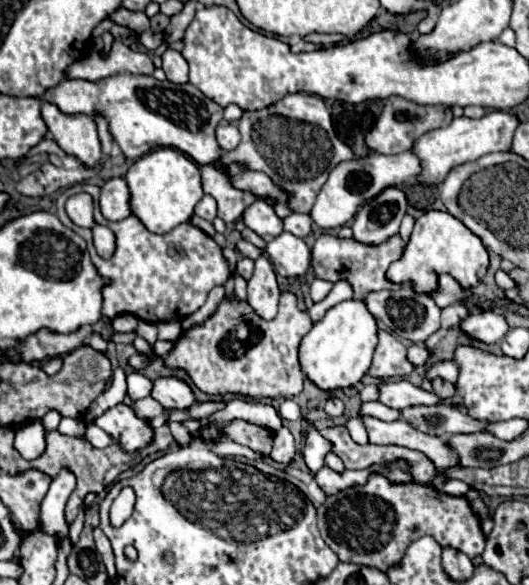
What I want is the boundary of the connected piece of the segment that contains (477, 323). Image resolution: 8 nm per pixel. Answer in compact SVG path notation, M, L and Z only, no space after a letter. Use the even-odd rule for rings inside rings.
M473 311L465 321L461 321L461 329L471 337L483 343L499 343L509 331L509 323L503 315L493 311Z

